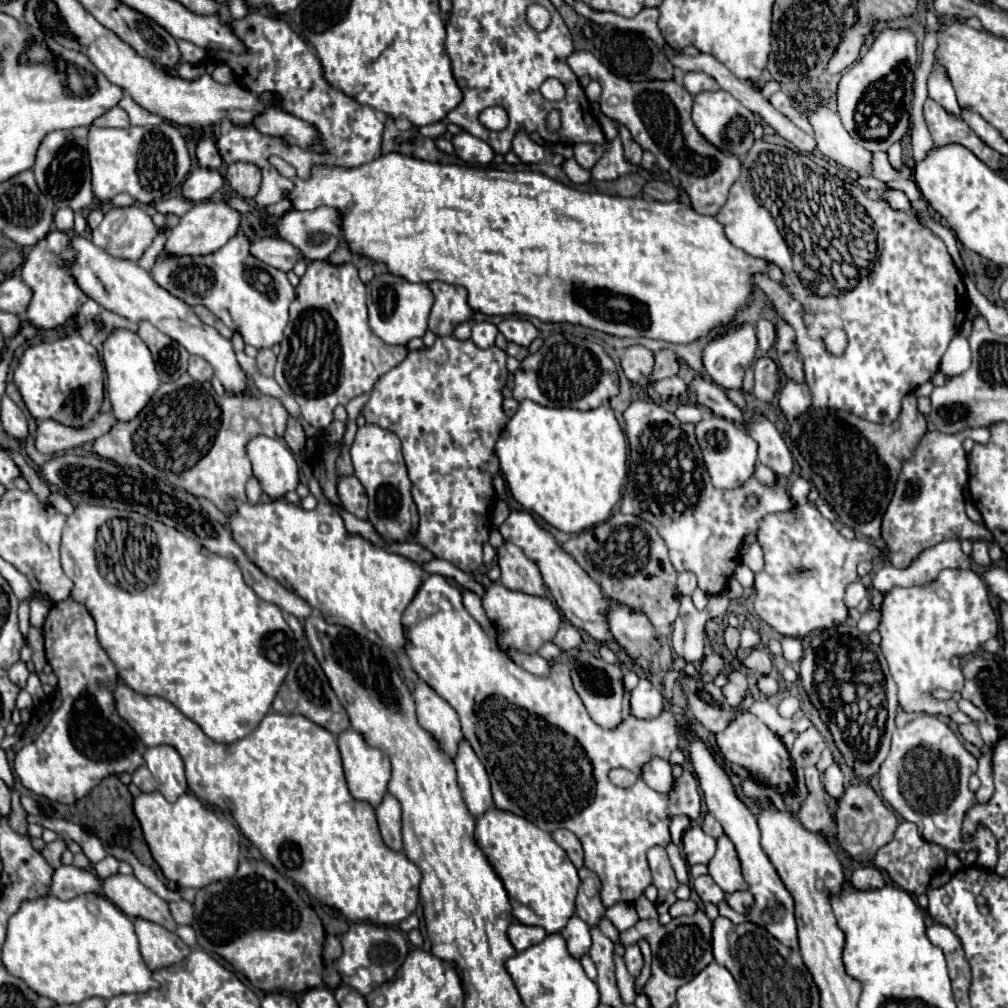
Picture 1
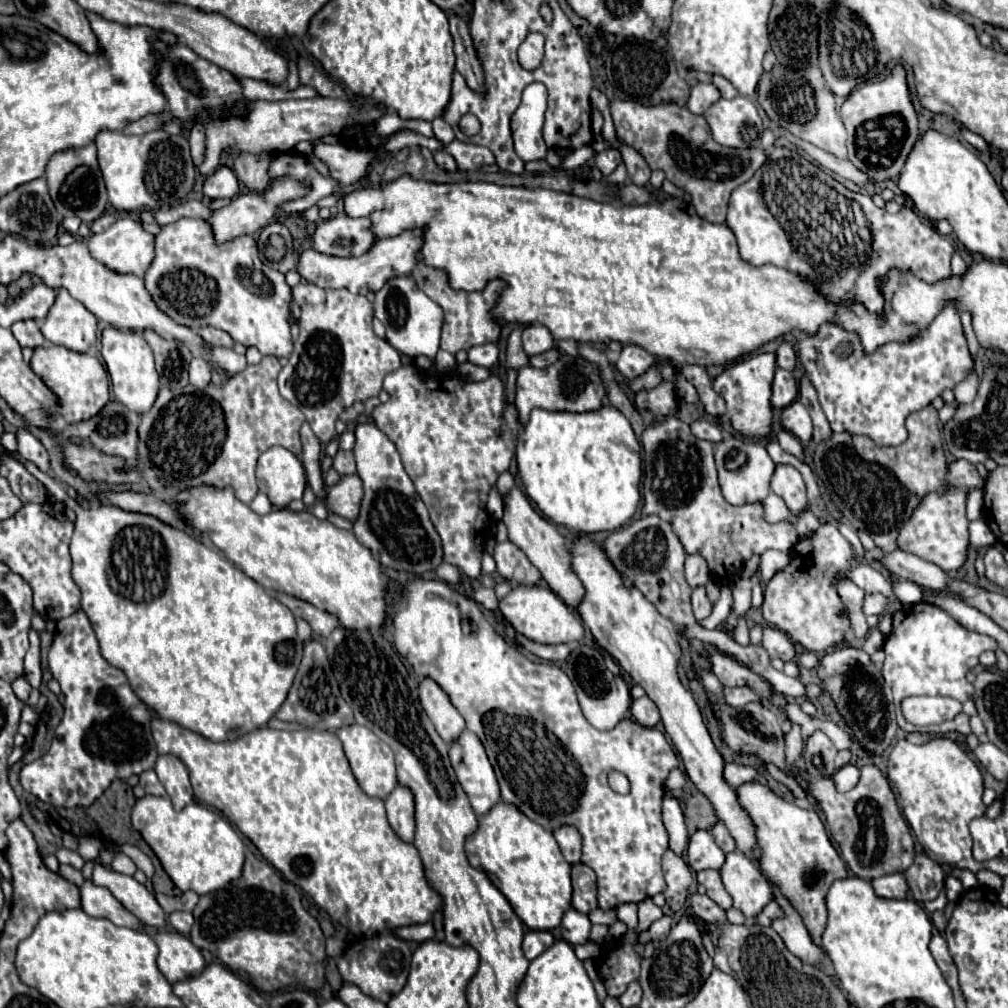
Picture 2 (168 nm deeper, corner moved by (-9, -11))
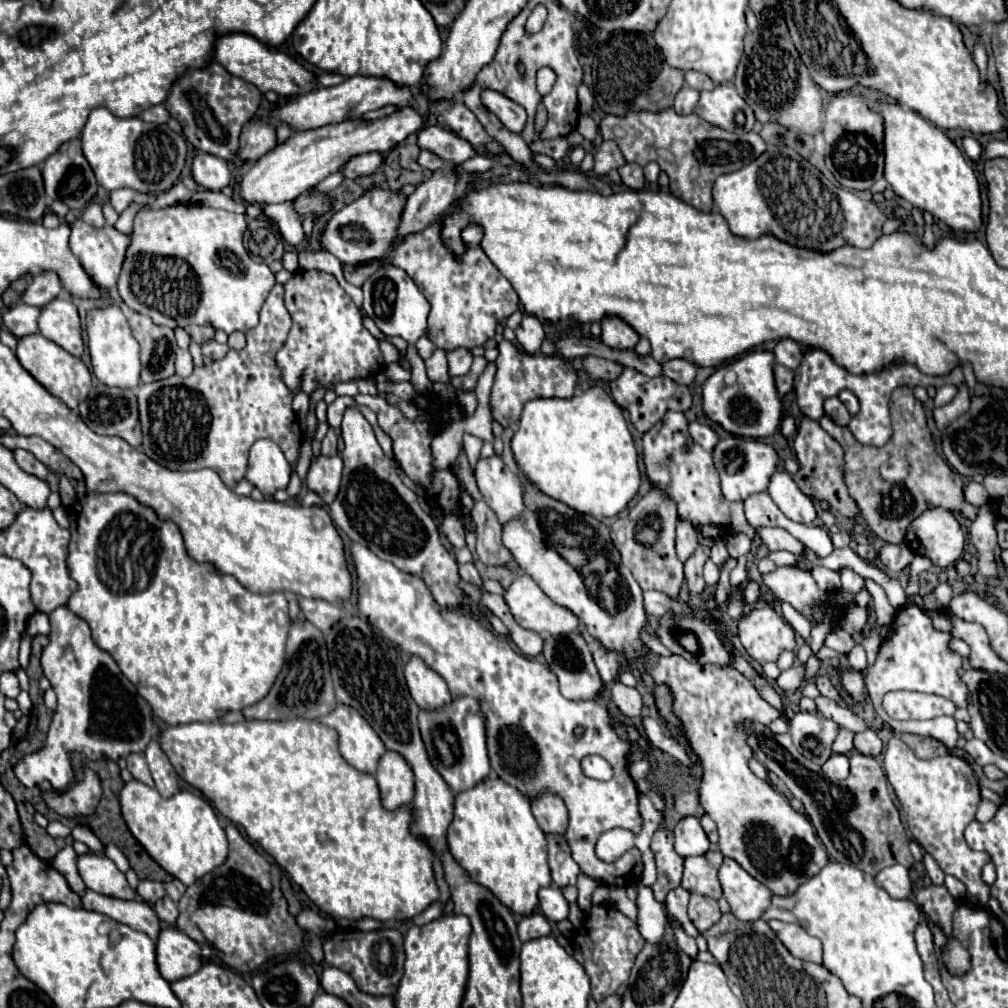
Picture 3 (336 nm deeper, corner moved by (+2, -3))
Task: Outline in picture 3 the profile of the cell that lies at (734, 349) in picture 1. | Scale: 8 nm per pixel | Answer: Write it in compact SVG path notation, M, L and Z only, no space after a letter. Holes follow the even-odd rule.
M752 351L720 367L702 387L702 409L708 419L720 423L732 435L754 439L774 435L784 415L774 381L774 355L770 351Z

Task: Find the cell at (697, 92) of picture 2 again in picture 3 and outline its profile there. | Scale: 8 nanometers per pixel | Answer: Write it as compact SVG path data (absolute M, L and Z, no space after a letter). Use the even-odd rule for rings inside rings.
M682 87L674 99L674 109L678 115L688 115L698 103L698 91L692 87Z

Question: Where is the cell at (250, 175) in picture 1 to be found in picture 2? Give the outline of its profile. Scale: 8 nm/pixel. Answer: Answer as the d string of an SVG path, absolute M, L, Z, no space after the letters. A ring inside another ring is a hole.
M241 153L235 159L235 175L239 183L243 183L249 191L263 193L269 187L269 175L267 175L267 155L271 153L261 153L261 155L251 155L251 153Z

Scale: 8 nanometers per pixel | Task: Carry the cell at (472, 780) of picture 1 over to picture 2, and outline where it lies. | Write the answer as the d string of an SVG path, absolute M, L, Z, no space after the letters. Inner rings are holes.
M463 731L463 735L449 747L449 757L461 787L465 789L477 817L489 813L501 801L495 771L479 743L477 735Z

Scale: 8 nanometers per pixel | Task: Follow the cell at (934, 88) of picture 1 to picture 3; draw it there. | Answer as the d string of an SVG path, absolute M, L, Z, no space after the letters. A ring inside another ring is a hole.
M964 137L962 143L964 143L964 151L966 151L966 155L968 155L972 161L978 161L980 155L982 155L982 147L980 147L980 143L978 143L976 139L972 139L972 137Z

